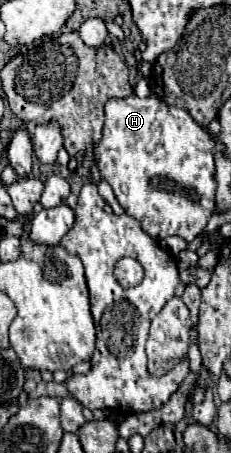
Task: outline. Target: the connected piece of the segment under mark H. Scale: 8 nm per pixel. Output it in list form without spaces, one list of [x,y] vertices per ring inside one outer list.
[[[132,93],[124,99],[110,99],[104,109],[104,133],[94,145],[94,163],[98,165],[102,179],[110,183],[118,203],[128,215],[140,221],[142,229],[152,239],[178,235],[186,241],[192,241],[206,227],[210,215],[214,213],[214,139],[200,125],[196,125],[196,121],[192,121],[186,109],[164,105],[164,101],[160,101],[156,95],[140,99]]]

